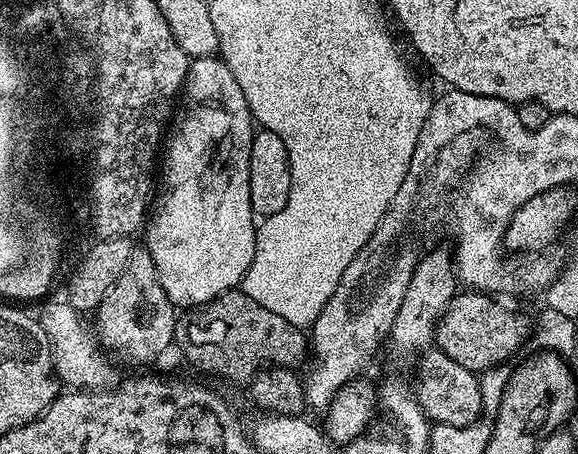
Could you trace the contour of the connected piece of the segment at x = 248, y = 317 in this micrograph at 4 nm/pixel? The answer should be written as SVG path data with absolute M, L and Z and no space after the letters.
M241 290L225 292L205 306L183 311L174 322L174 344L200 371L243 382L253 380L262 368L298 366L308 356L308 336L303 329L284 322L272 310L264 310Z

